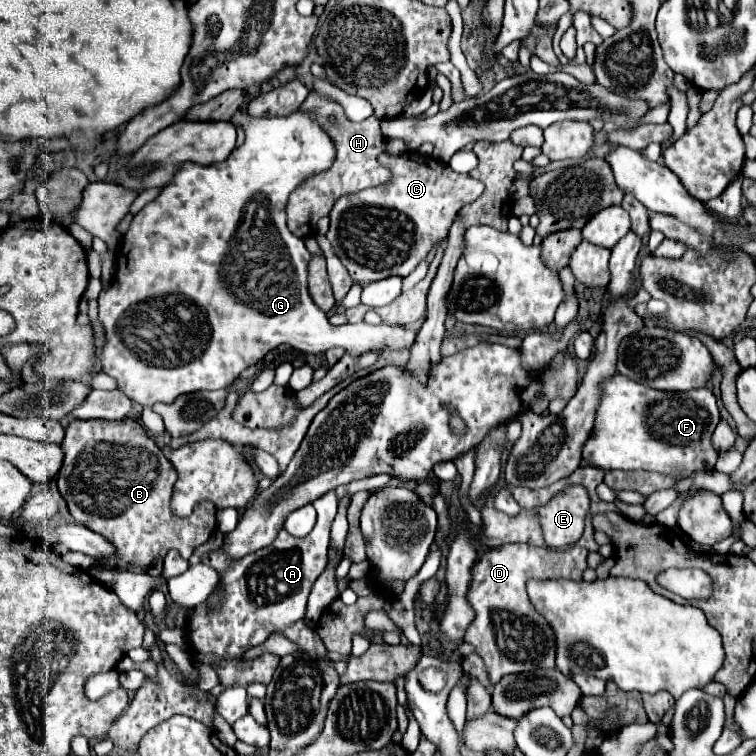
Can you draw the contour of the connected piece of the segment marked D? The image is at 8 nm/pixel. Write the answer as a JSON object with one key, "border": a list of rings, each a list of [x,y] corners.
{"border":[[[508,543],[508,545],[500,545],[496,549],[488,549],[472,567],[472,581],[466,593],[468,603],[474,609],[474,621],[468,625],[466,633],[464,633],[464,641],[474,645],[476,653],[482,657],[484,665],[486,665],[486,673],[490,677],[490,683],[496,685],[504,675],[508,673],[524,673],[524,671],[534,671],[538,667],[544,669],[552,669],[554,667],[554,655],[556,655],[556,643],[554,643],[554,633],[550,629],[550,625],[546,623],[546,619],[536,613],[536,609],[532,607],[528,595],[526,595],[526,581],[530,577],[534,579],[558,579],[558,577],[566,577],[566,579],[582,579],[582,571],[586,569],[586,549],[578,547],[570,547],[566,551],[556,551],[556,549],[548,549],[548,547],[534,547],[528,543]]]}

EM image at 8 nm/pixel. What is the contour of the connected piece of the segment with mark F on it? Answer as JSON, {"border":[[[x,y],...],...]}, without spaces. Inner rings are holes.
{"border":[[[612,375],[600,383],[602,399],[594,429],[584,445],[582,459],[598,469],[658,471],[666,475],[714,469],[716,451],[710,445],[720,415],[710,389],[658,391],[624,375]]]}

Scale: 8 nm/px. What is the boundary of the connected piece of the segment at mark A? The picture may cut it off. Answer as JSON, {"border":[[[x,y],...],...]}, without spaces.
{"border":[[[328,491],[326,495],[316,499],[314,507],[317,512],[316,525],[312,533],[302,539],[290,537],[290,533],[282,529],[272,545],[256,553],[250,553],[240,561],[226,561],[222,549],[212,551],[202,559],[202,563],[208,563],[218,571],[220,585],[226,593],[226,601],[224,607],[218,611],[208,611],[208,605],[204,603],[196,605],[190,611],[186,637],[194,647],[194,661],[200,665],[200,689],[210,691],[218,685],[218,675],[210,665],[212,657],[240,657],[250,647],[264,643],[272,631],[286,629],[304,617],[310,589],[328,563],[330,523],[333,522],[338,509],[338,499],[334,491]]]}

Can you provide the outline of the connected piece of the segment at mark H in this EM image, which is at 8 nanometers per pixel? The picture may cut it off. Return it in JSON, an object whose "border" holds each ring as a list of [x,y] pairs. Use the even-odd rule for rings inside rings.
{"border":[[[310,93],[300,109],[310,113],[310,117],[314,121],[326,123],[324,131],[328,133],[328,137],[332,137],[334,147],[336,147],[336,159],[334,159],[332,167],[322,173],[316,173],[314,177],[308,177],[304,181],[304,185],[298,185],[298,189],[294,189],[294,193],[290,193],[290,199],[288,199],[288,207],[286,207],[288,227],[294,235],[306,239],[306,237],[316,235],[316,221],[330,213],[330,209],[338,197],[362,191],[366,187],[382,185],[390,179],[390,171],[380,167],[376,161],[376,157],[382,153],[382,149],[386,145],[386,139],[382,137],[380,121],[374,115],[360,123],[354,123],[344,115],[344,109],[338,103],[328,101],[328,99],[320,97],[318,93]],[[328,115],[336,117],[334,125],[328,121]]]}

